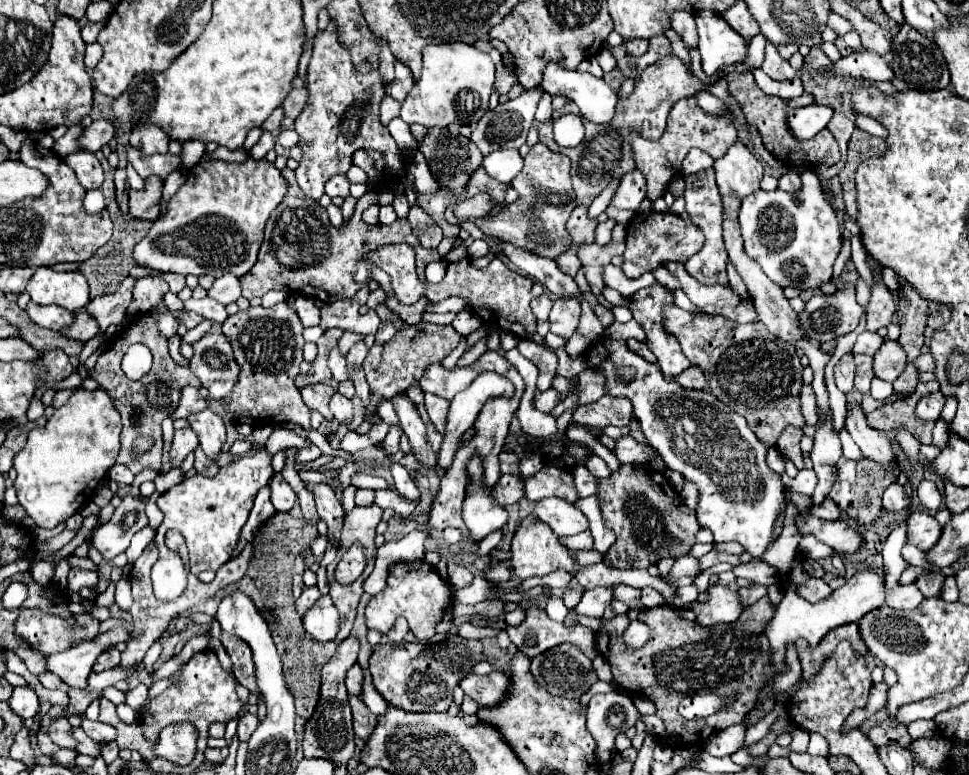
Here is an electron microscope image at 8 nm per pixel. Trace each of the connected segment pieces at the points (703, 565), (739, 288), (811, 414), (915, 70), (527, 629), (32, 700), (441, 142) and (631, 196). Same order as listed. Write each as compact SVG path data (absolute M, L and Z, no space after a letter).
M709 552L709 554L705 554L705 556L699 560L699 572L705 572L707 568L711 568L711 566L715 566L715 564L719 564L719 562L729 562L729 564L731 564L731 560L733 560L731 554Z
M729 262L729 268L727 268L727 272L729 272L729 282L731 282L731 288L747 302L747 288L745 288L745 284L743 284L743 280L737 276L737 270L735 270L735 266Z
M804 384L800 394L800 405L807 424L815 424L819 420L817 400L811 384Z
M903 24L901 30L893 36L891 50L893 50L891 70L895 72L893 84L897 90L943 90L949 86L949 68L945 64L941 50L933 40L929 40L921 32Z
M529 608L525 614L525 620L519 626L507 626L507 634L511 642L529 658L535 658L537 654L565 642L571 642L583 648L583 652L591 658L597 656L591 628L585 628L581 624L567 628L567 624L553 622L547 616L547 612L539 608Z
M13 688L13 696L9 698L9 706L13 708L13 712L17 716L21 716L23 720L27 718L33 718L39 710L39 700L37 700L37 694L33 688Z
M429 128L427 136L419 142L419 152L425 156L429 170L439 182L441 190L447 188L455 198L465 198L463 192L467 192L467 180L471 178L471 172L483 164L483 154L479 148L465 136L453 138L447 128Z
M633 170L623 176L623 182L619 184L611 200L611 206L625 208L625 210L637 210L643 198L645 198L645 178L639 170Z

